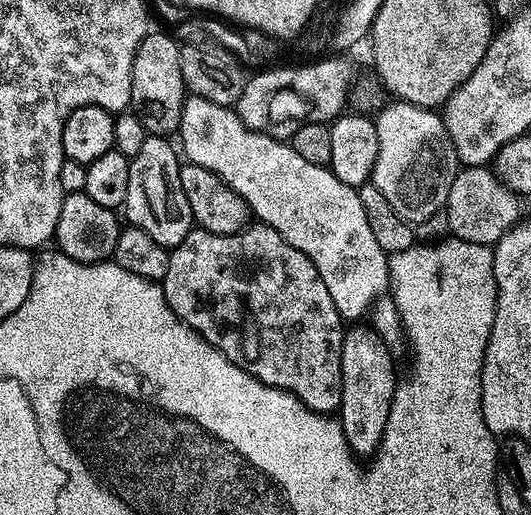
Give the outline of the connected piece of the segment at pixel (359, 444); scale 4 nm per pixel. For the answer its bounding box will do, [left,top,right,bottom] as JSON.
[338,322,398,455]

